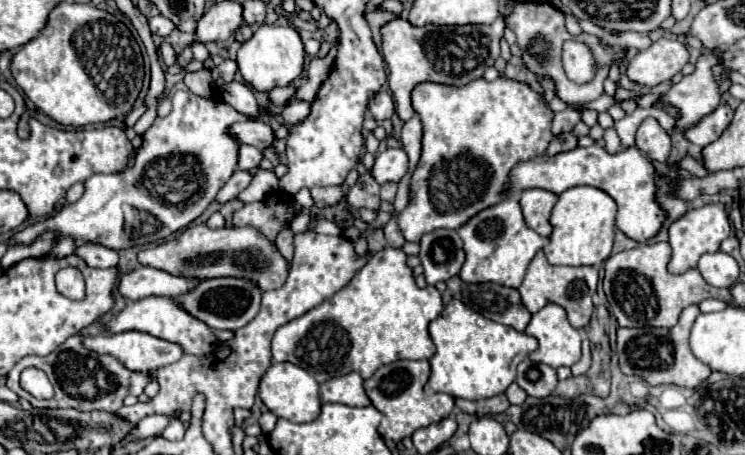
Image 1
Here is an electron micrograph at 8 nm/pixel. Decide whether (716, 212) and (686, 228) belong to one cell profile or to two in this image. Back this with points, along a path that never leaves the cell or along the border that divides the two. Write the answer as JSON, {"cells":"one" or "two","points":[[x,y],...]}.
{"cells":"one","points":[[697,221]]}

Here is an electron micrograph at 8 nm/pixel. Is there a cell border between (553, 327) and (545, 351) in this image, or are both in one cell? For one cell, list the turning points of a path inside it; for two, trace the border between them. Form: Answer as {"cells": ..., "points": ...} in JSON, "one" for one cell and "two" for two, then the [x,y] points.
{"cells":"one","points":[[551,340]]}

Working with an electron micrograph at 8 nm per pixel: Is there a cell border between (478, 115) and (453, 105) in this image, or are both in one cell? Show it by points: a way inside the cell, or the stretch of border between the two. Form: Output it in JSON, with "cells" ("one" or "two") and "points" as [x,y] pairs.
{"cells":"one","points":[[455,100]]}

